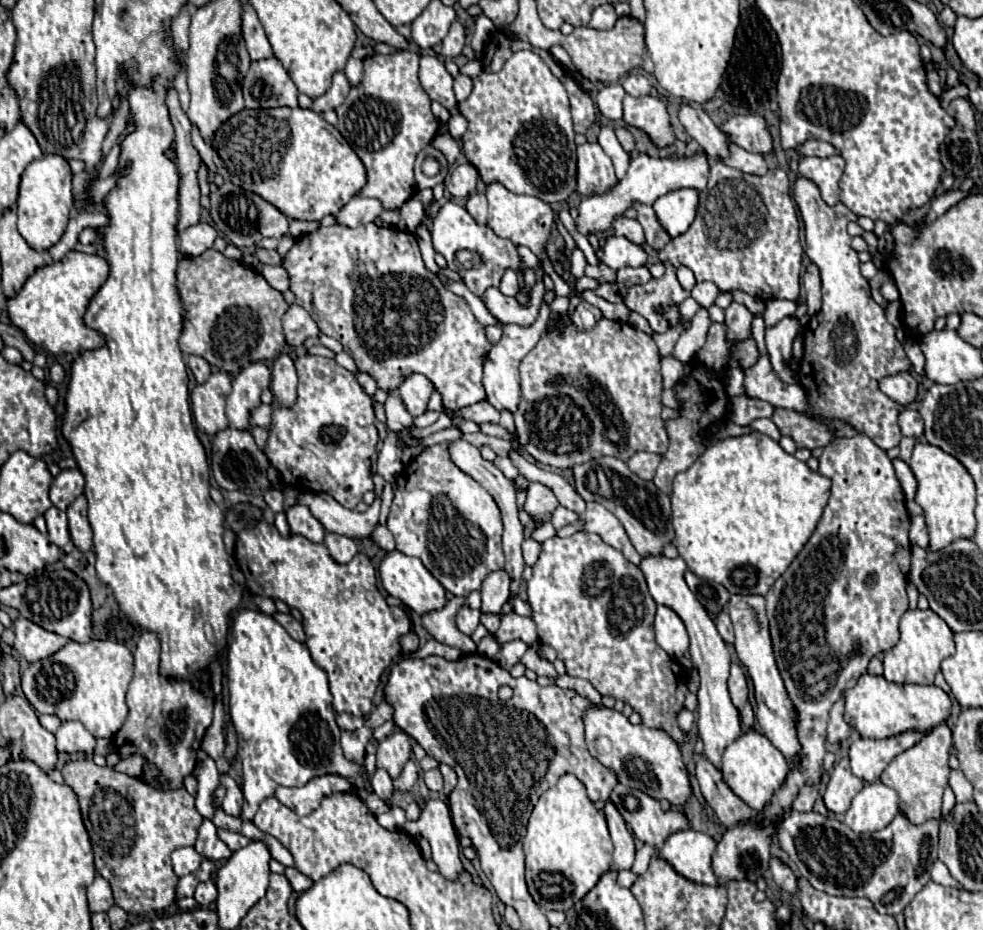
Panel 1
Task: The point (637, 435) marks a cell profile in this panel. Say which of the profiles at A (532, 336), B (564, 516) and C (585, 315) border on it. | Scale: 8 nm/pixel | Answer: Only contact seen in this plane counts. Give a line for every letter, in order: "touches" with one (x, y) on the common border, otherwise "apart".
A: touches (519, 374)
B: apart
C: touches (578, 327)

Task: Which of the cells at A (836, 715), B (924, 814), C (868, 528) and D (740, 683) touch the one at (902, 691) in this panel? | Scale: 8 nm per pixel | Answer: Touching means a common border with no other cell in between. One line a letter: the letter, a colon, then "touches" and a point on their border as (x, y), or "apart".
A: touches (846, 717)
B: touches (934, 728)
C: touches (854, 685)
D: apart

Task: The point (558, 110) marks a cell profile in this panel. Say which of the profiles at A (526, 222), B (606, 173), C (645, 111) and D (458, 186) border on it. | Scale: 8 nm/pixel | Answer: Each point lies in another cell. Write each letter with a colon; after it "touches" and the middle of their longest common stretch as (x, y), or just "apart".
A: touches (519, 194)
B: touches (576, 168)
C: apart
D: touches (475, 167)

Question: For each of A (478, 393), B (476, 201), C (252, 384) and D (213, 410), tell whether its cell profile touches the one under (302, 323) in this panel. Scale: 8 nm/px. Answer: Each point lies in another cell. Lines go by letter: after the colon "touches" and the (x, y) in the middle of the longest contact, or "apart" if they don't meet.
A: touches (310, 316)
B: apart
C: apart
D: apart

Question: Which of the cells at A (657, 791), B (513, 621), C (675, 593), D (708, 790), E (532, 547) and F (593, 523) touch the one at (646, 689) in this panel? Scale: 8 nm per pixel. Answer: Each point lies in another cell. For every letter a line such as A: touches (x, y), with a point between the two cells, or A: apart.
A: touches (666, 732)
B: touches (535, 627)
C: touches (647, 586)
D: apart
E: touches (539, 554)
F: touches (612, 546)

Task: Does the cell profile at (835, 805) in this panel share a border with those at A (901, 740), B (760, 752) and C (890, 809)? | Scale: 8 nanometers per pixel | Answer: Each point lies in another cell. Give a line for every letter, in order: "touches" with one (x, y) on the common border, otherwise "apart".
A: touches (852, 771)
B: apart
C: touches (852, 800)

